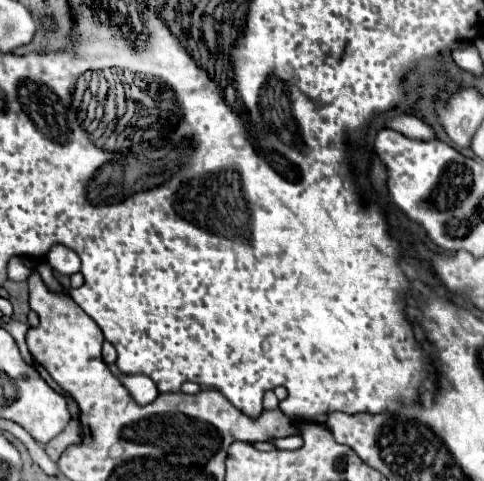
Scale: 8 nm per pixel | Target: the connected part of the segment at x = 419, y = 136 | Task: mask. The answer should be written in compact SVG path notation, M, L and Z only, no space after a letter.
M398 116L388 126L398 130L400 134L404 134L406 138L416 138L416 140L432 140L432 138L436 138L436 132L432 130L432 126L428 126L426 122L414 118L414 116Z

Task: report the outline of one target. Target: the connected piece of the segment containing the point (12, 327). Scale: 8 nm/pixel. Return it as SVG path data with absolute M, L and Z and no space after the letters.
M17 321L9 322L4 327L4 329L12 335L14 340L16 340L16 343L24 360L26 360L28 364L35 368L32 356L26 344L26 333L29 328L30 326L28 324L20 323Z

